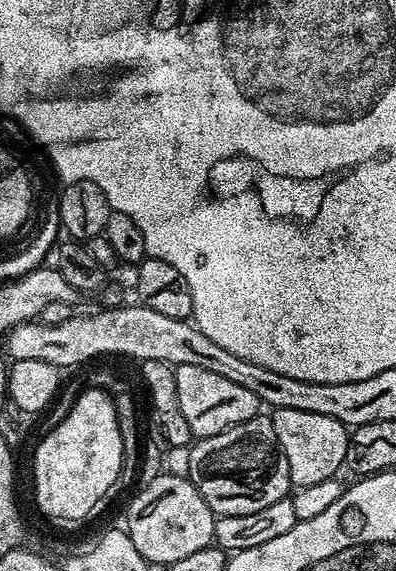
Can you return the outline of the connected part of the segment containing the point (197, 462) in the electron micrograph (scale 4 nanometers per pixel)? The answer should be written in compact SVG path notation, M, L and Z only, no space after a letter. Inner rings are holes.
M258 414L222 434L197 439L189 450L188 479L217 516L255 514L293 491L286 454L278 446L271 415ZM265 415L265 416L264 416Z

